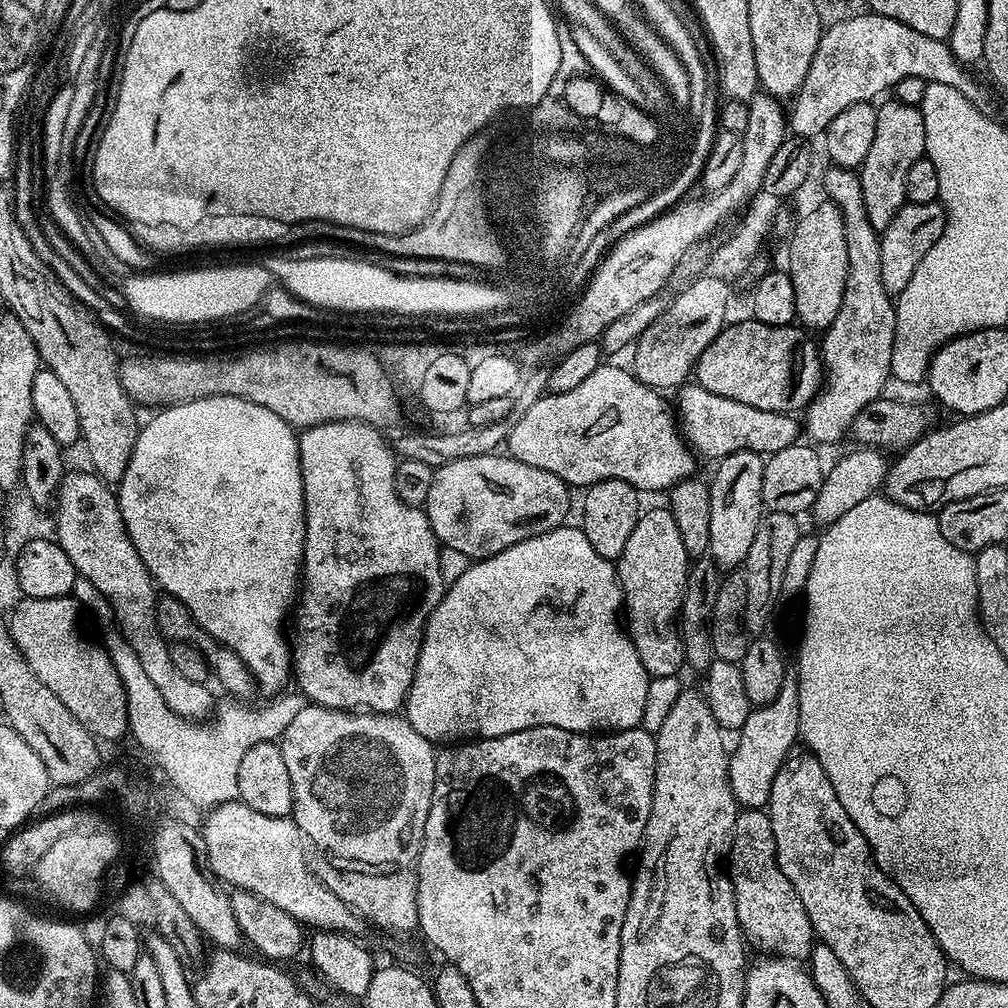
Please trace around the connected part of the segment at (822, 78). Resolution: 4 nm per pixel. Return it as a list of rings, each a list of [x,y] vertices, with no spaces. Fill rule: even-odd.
[[[868,10],[865,13],[850,18],[841,17],[821,33],[818,50],[815,51],[806,78],[793,99],[794,108],[792,112],[790,110],[788,116],[788,128],[793,135],[807,140],[813,139],[812,136],[823,135],[826,126],[847,107],[857,102],[873,101],[877,99],[876,96],[887,89],[888,91],[893,89],[898,82],[908,77],[922,78],[924,83],[953,86],[954,90],[964,94],[974,106],[978,107],[982,114],[991,117],[997,115],[996,104],[989,90],[972,75],[965,74],[967,72],[965,67],[954,58],[947,41],[927,37],[926,34],[911,29],[897,19],[886,18],[885,15],[878,15],[877,12]]]

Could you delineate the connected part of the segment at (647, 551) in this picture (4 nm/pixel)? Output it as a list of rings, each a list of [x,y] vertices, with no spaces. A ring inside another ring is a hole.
[[[666,506],[641,511],[626,550],[615,561],[620,580],[622,608],[626,613],[626,632],[632,637],[649,677],[675,676],[685,667],[680,648],[678,617],[688,581],[690,557],[682,546],[682,534],[674,523],[674,514]]]

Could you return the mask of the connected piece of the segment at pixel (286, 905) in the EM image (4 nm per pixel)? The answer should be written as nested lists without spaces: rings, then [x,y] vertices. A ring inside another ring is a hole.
[[[239,802],[220,804],[203,817],[202,835],[208,864],[212,867],[212,875],[220,881],[221,885],[232,890],[254,894],[270,902],[270,906],[278,906],[278,910],[286,910],[290,918],[312,930],[356,934],[356,931],[362,927],[360,917],[346,906],[346,902],[342,902],[342,898],[335,896],[316,875],[310,863],[309,853],[306,851],[304,834],[291,816],[258,814],[258,810]]]

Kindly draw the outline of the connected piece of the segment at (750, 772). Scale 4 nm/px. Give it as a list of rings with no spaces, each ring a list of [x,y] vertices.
[[[785,675],[778,698],[763,706],[753,707],[735,740],[736,748],[734,744],[728,758],[730,790],[741,809],[763,809],[770,798],[770,786],[774,786],[774,774],[778,774],[782,762],[800,740],[798,682],[795,675]]]

